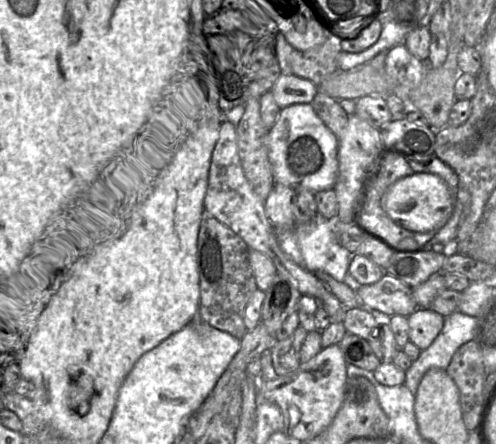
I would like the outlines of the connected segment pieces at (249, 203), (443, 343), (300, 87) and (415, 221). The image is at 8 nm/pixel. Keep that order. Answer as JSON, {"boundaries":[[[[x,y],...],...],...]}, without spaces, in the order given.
{"boundaries":[[[[223,121],[220,125],[219,138],[211,157],[204,207],[221,223],[238,234],[249,248],[270,257],[277,273],[290,278],[301,295],[317,299],[324,292],[329,292],[314,273],[308,271],[306,267],[299,266],[281,249],[276,228],[265,213],[264,201],[255,193],[245,176],[238,152],[236,125],[229,121]]],[[[458,310],[445,317],[443,328],[438,336],[428,348],[420,352],[419,357],[415,361],[413,361],[408,370],[405,371],[406,375],[404,385],[414,396],[417,392],[421,379],[429,369],[441,368],[446,370],[457,349],[463,344],[474,340],[476,335],[476,326],[476,317],[466,315]]],[[[281,73],[271,92],[280,108],[296,103],[311,103],[319,88],[312,81],[292,73]]],[[[414,173],[393,183],[382,198],[382,207],[396,224],[413,232],[439,230],[449,220],[454,208],[454,196],[445,181],[431,173]]]]}

